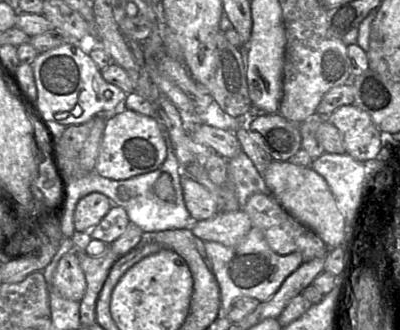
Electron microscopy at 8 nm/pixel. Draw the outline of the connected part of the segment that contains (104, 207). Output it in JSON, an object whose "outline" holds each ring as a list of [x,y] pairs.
{"outline":[[[92,192],[76,204],[73,223],[76,232],[86,232],[96,226],[112,207],[111,200],[104,194]]]}

